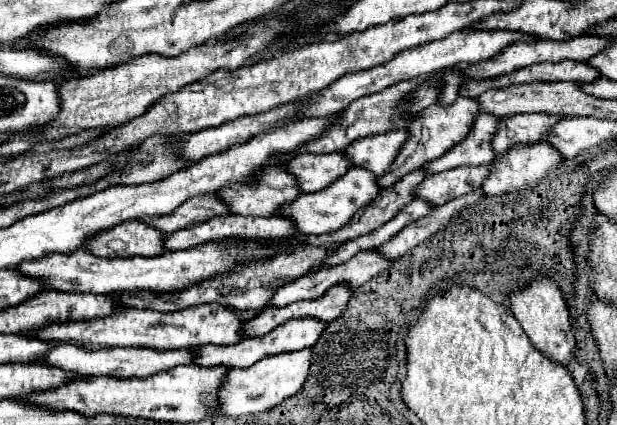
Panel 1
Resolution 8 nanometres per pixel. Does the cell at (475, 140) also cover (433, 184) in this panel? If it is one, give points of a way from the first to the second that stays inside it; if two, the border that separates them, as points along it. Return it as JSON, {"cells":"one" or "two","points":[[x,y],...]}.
{"cells":"two","points":[[427,175],[435,175],[436,173],[442,173],[442,171],[455,169],[461,166],[478,166],[490,164]]}

